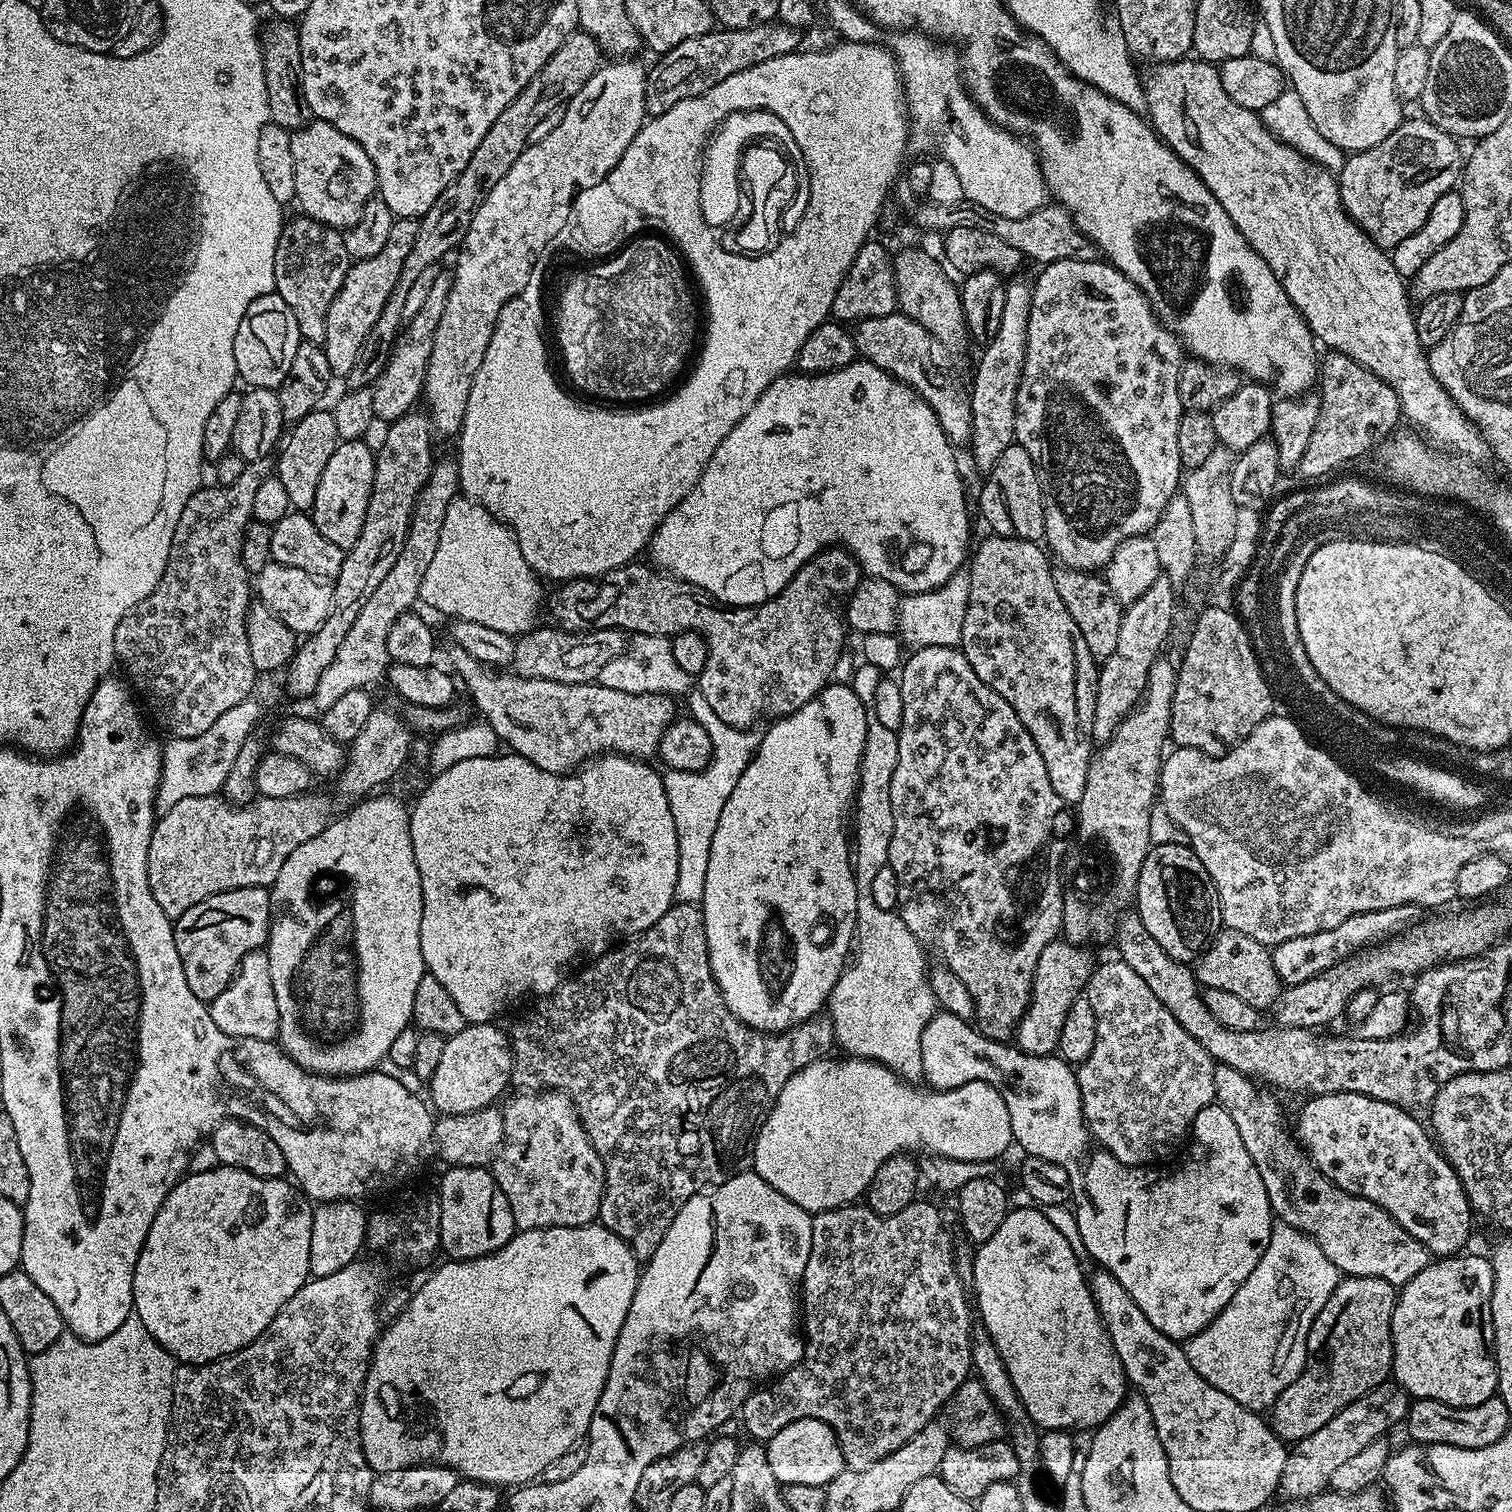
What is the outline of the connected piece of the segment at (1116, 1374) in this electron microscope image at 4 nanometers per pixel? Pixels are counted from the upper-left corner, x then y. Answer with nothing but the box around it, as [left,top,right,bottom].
[970,1207,1130,1430]

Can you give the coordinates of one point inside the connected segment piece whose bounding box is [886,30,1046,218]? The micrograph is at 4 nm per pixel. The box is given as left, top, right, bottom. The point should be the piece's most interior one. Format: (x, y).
(1000, 172)

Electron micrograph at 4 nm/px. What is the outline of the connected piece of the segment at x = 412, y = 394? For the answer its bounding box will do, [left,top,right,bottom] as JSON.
[371,271,451,421]

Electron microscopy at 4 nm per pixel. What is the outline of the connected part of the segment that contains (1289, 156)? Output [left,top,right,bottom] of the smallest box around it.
[1143,58,1482,450]

